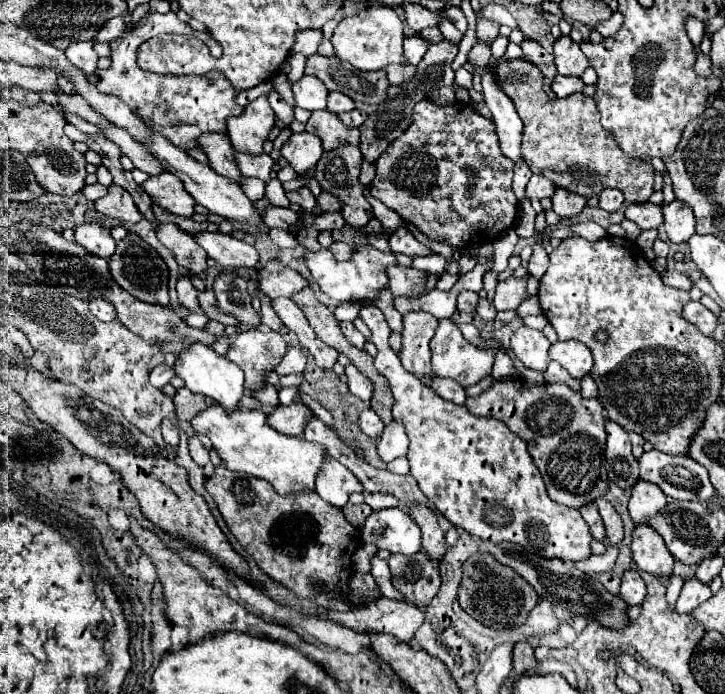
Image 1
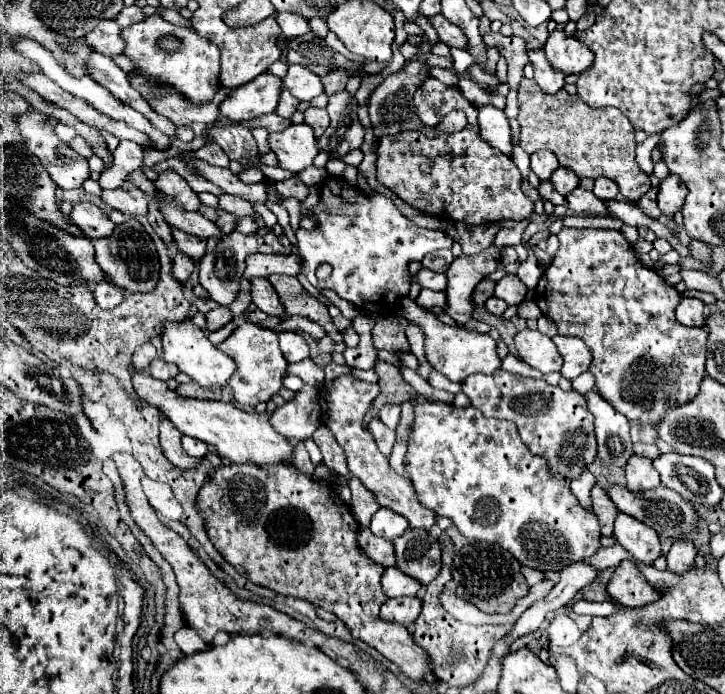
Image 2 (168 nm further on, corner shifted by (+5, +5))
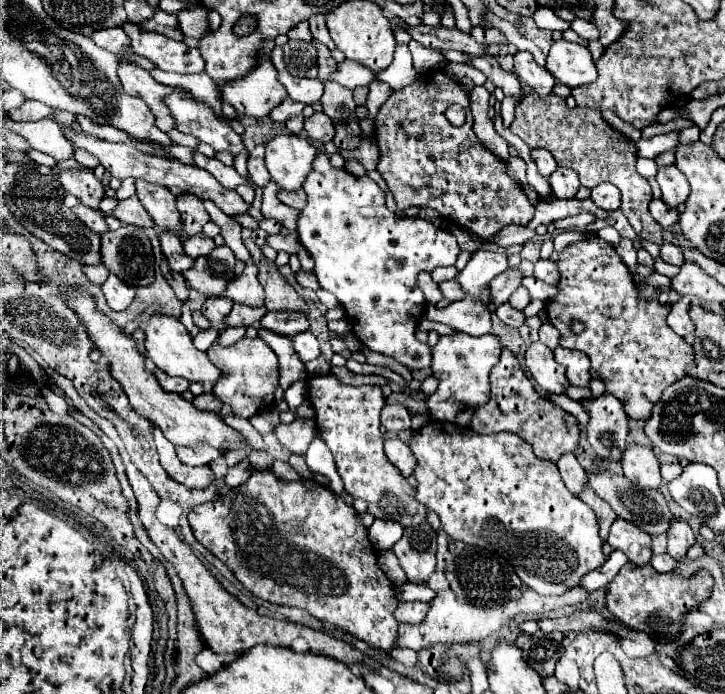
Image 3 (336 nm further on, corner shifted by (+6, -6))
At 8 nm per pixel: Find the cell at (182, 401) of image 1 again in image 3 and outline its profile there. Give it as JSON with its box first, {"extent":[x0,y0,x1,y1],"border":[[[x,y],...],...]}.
{"extent":[193,393,231,417],"border":[[[201,393],[193,399],[193,405],[197,409],[203,409],[203,411],[213,411],[217,413],[219,417],[225,417],[225,415],[231,415],[231,407],[227,407],[225,403],[221,403],[219,399],[215,399],[213,393]]]}

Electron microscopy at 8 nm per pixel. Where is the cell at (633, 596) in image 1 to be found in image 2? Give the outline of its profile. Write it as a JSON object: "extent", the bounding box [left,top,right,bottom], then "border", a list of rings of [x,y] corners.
{"extent":[608,560,660,608],"border":[[[632,560],[618,564],[612,580],[608,582],[608,594],[612,596],[612,600],[628,608],[640,608],[660,598],[660,592],[644,578],[644,574]]]}

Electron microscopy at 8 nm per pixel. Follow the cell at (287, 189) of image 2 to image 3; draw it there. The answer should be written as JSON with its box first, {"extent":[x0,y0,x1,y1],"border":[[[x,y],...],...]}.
{"extent":[277,189,305,211],"border":[[[279,189],[277,197],[279,197],[281,203],[285,203],[285,205],[297,209],[297,211],[301,211],[301,209],[305,207],[305,195],[303,195],[303,189],[299,189],[299,191],[285,191],[285,189]]]}

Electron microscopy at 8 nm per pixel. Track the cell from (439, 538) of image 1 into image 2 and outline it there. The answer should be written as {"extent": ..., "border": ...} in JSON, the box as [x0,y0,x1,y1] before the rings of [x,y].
{"extent":[318,376,436,530],"border":[[[338,376],[338,378],[334,378],[332,386],[326,386],[326,384],[318,386],[318,392],[320,392],[322,422],[324,422],[324,426],[330,428],[330,432],[336,436],[340,448],[344,450],[350,476],[358,478],[376,496],[376,502],[380,506],[402,514],[410,522],[410,528],[430,530],[436,522],[434,512],[430,508],[424,508],[416,500],[416,492],[414,492],[410,480],[392,470],[388,458],[376,448],[374,436],[364,426],[364,416],[366,416],[370,404],[374,402],[374,398],[378,396],[380,386],[378,384],[368,384],[368,382],[358,380],[354,376]]]}

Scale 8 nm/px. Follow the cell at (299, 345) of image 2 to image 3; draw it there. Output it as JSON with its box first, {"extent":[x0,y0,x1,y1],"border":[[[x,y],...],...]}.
{"extent":[291,331,319,363],"border":[[[309,331],[297,333],[291,337],[291,343],[293,343],[293,349],[303,363],[309,363],[309,361],[319,357],[319,343],[313,337],[313,333],[309,333]]]}

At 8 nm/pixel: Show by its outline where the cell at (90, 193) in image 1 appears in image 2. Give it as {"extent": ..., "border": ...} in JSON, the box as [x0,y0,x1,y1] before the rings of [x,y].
{"extent":[100,140,144,190],"border":[[[122,140],[112,156],[114,156],[112,166],[108,170],[104,170],[102,176],[100,176],[100,186],[104,190],[122,186],[128,175],[142,166],[144,150],[134,142]]]}

